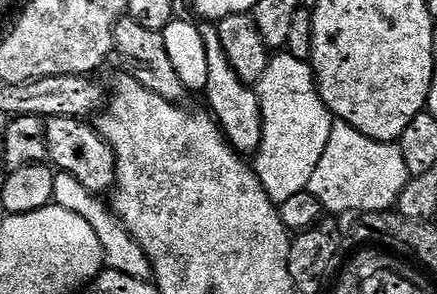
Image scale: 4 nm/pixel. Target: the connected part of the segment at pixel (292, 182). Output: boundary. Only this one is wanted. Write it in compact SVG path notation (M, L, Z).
M287 50L269 59L266 74L262 74L262 78L254 85L254 91L260 100L262 120L262 140L259 150L254 153L254 171L272 203L279 206L294 198L294 194L308 191L310 177L318 167L318 161L322 159L326 142L330 142L334 117L332 111L322 102L320 91L316 89L316 75L312 72L311 63L294 58Z

